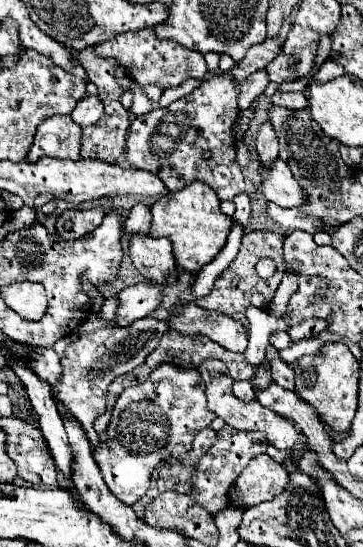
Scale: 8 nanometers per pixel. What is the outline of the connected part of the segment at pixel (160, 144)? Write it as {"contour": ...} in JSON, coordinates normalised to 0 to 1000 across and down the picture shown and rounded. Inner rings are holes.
{"contour":[[[749,68],[694,86],[705,90],[683,90],[678,104],[634,130],[590,133],[523,174],[364,221],[353,243],[353,283],[408,283],[408,309],[457,335],[463,349],[490,349],[534,331],[556,331],[590,346],[606,367],[645,364],[650,356],[672,353],[672,324],[650,294],[650,265],[639,254],[639,225],[661,207],[650,177],[672,144],[689,133],[733,122],[771,97],[777,75]],[[397,261],[408,261],[408,269],[397,269]],[[562,276],[579,276],[584,287],[562,291]]]}

